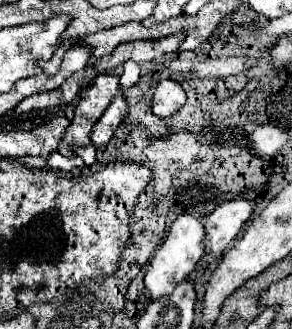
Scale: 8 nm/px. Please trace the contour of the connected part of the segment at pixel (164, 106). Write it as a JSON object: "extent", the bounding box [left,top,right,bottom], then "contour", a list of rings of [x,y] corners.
{"extent":[152,80,186,118],"contour":[[[160,80],[152,98],[152,112],[158,118],[168,118],[180,110],[186,102],[186,94],[174,80]]]}

